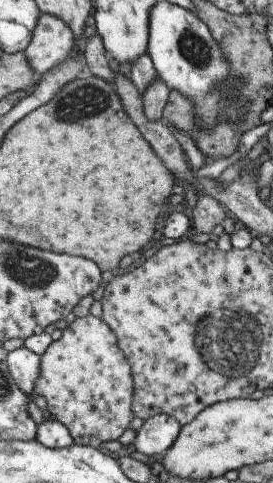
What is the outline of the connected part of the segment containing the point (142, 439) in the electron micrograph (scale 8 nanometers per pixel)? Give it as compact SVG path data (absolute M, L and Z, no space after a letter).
M154 415L146 419L136 433L134 448L145 455L165 453L174 444L180 429L180 423L173 416Z

